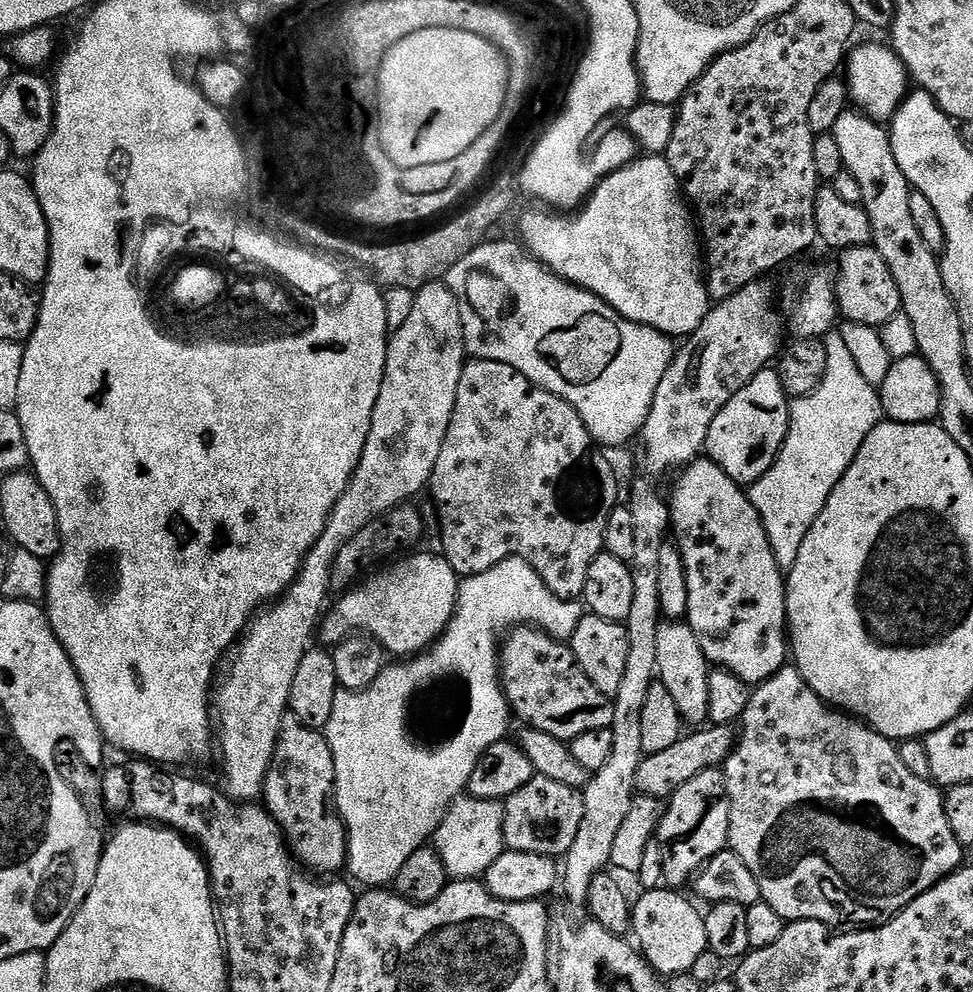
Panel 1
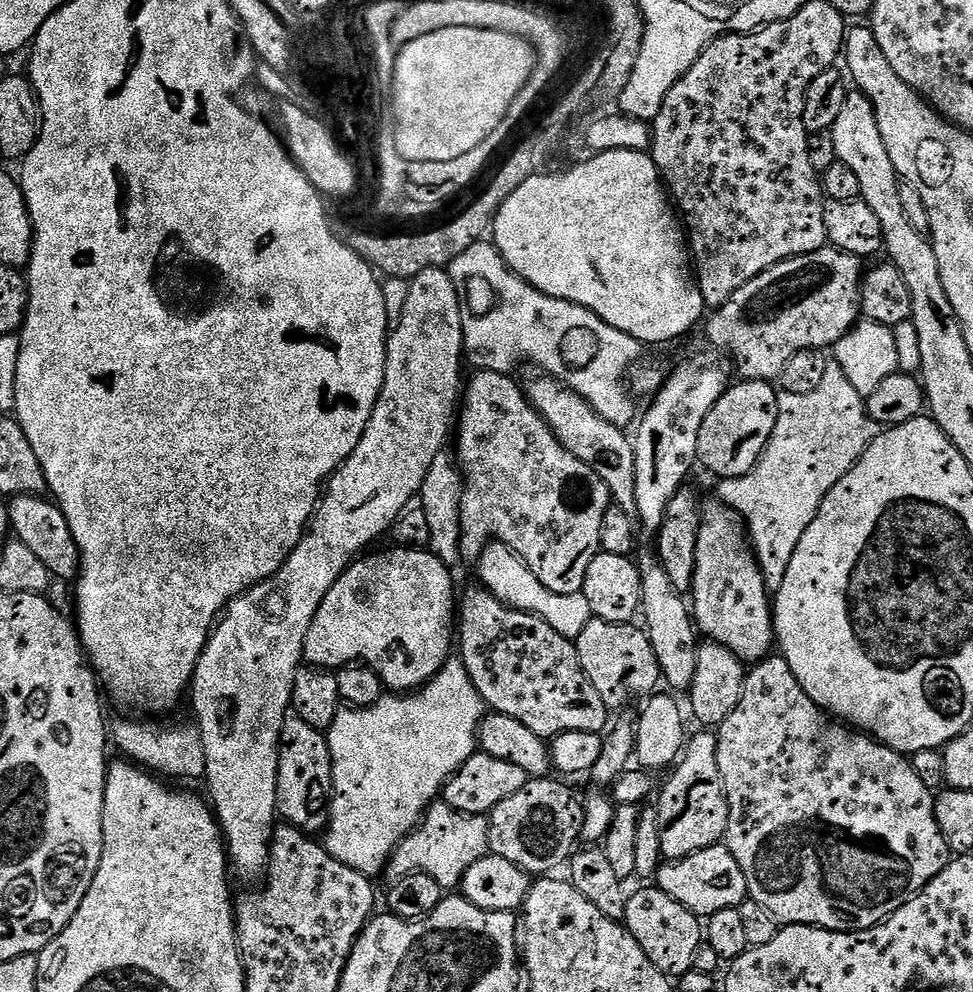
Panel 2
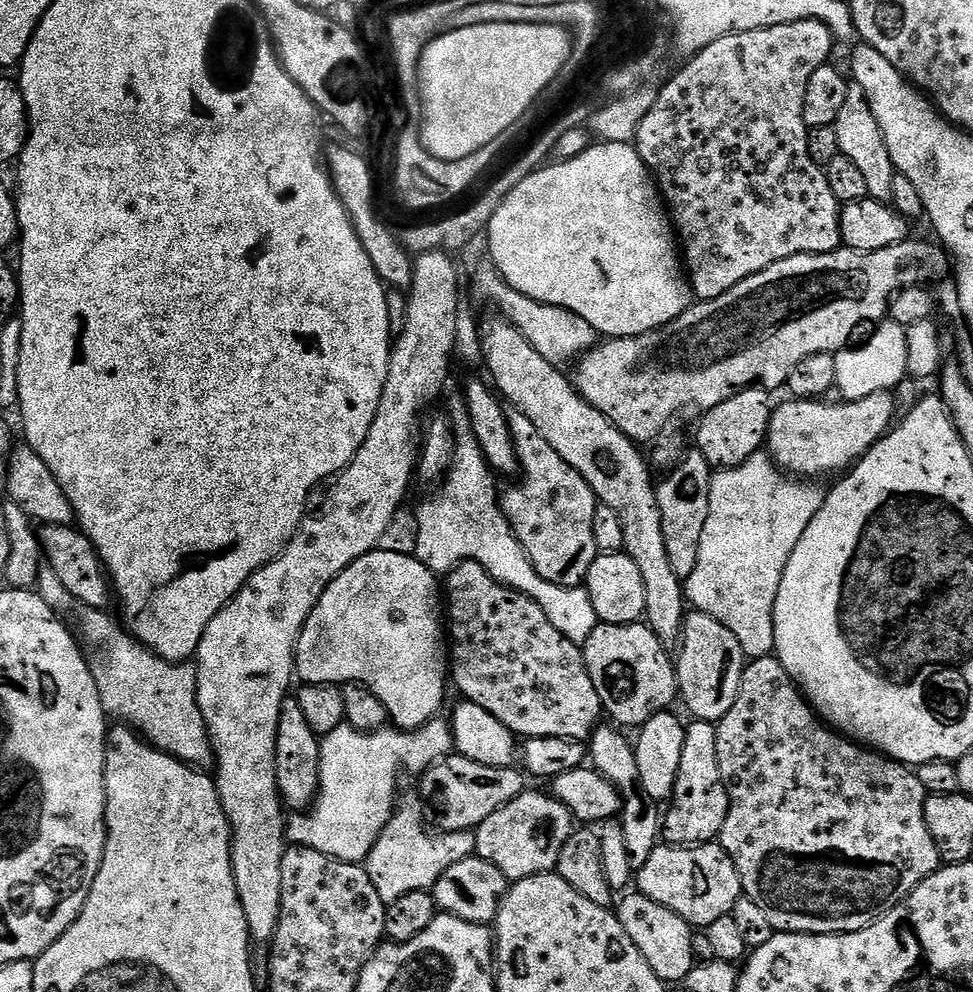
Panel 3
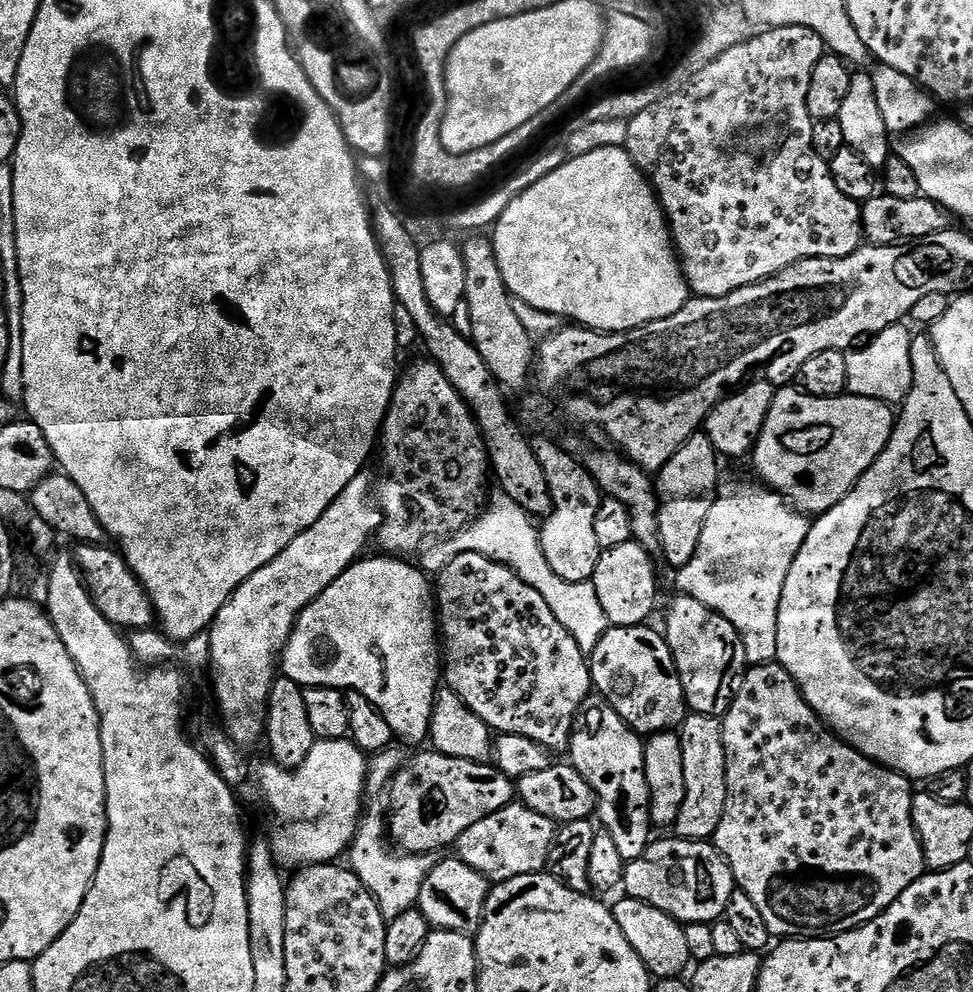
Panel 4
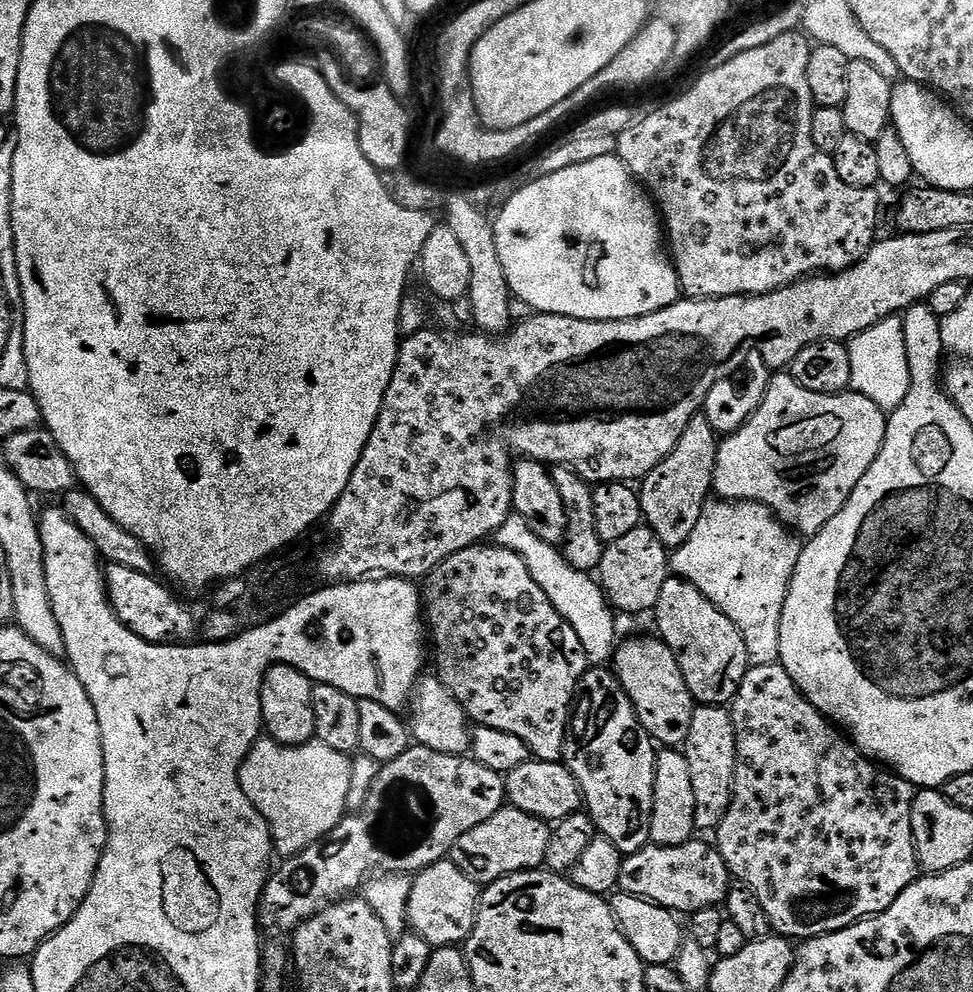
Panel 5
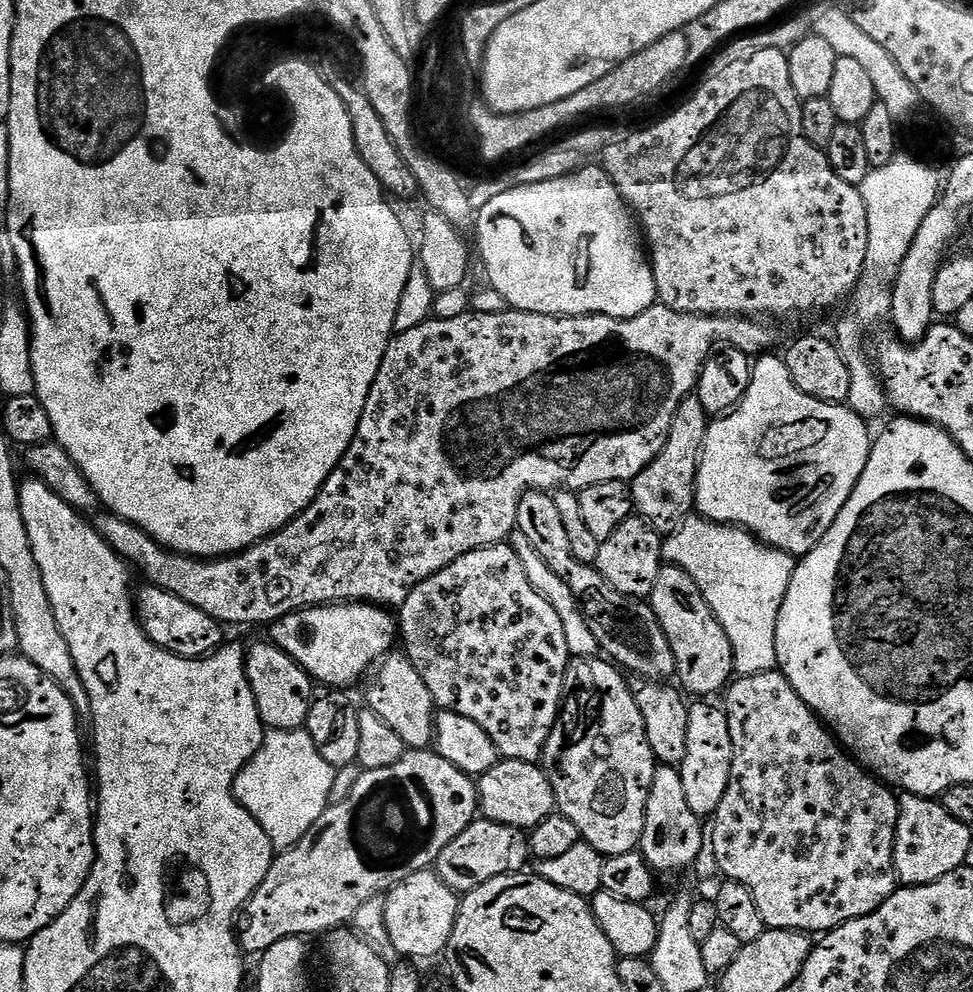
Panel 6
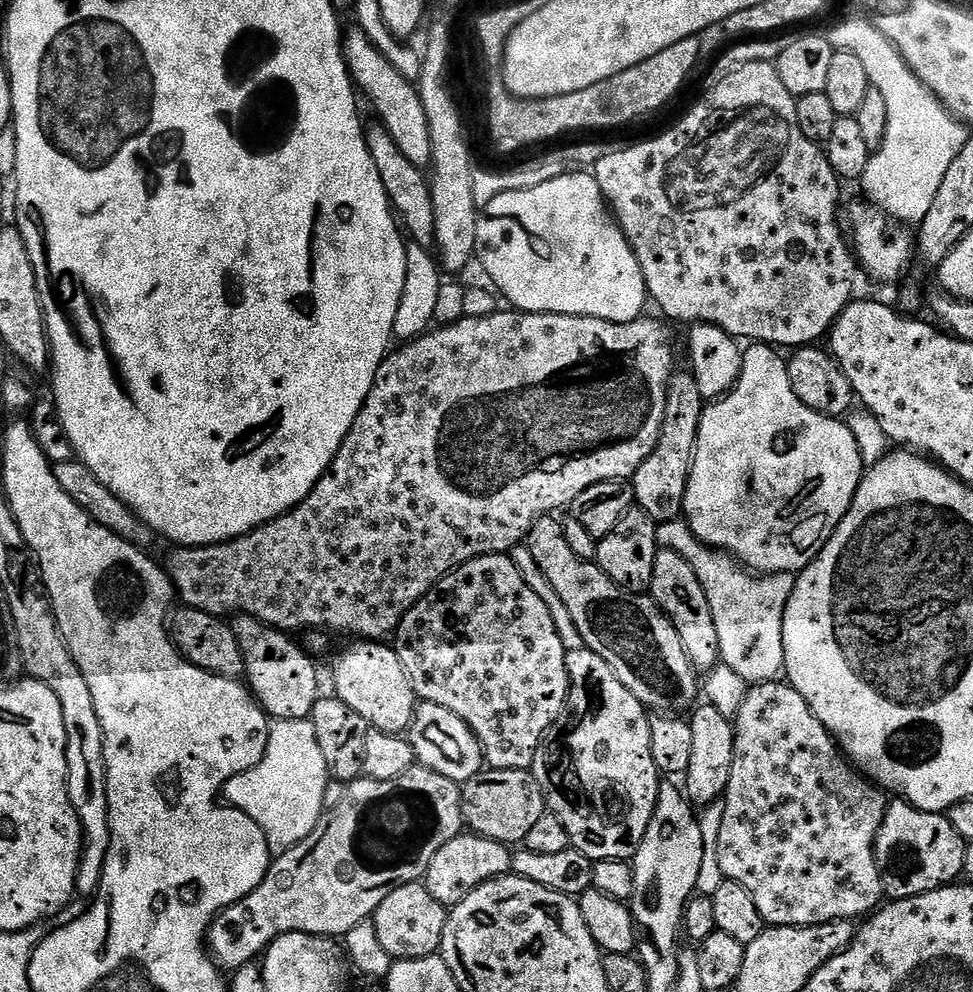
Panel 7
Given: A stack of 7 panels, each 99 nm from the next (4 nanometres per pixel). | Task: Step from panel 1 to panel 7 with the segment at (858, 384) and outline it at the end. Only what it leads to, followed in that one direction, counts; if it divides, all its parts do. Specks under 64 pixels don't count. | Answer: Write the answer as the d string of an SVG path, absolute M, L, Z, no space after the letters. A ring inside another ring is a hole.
M681 518L679 520L668 520L665 524L659 525L656 529L656 542L661 549L669 548L678 554L682 554L682 558L686 558L686 562L690 562L690 566L694 566L694 574L698 574L698 582L702 582L702 590L706 590L706 602L710 602L710 614L714 614L714 627L718 629L718 646L720 647L720 659L726 666L730 666L730 670L734 670L734 674L741 676L748 685L753 684L769 684L771 680L777 679L784 672L784 647L782 646L782 626L784 625L784 615L786 614L786 606L790 602L790 594L796 585L796 576L790 572L773 572L771 574L753 574L751 571L745 570L733 557L729 556L723 550L713 550L704 544L701 540L696 539L696 535L692 533L692 528L688 525L688 521Z

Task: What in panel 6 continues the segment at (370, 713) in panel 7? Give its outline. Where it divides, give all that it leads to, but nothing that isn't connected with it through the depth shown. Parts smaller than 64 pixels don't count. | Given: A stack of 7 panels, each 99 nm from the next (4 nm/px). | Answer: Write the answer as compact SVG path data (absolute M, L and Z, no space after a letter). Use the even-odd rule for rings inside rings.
M396 650L385 656L379 667L371 673L367 684L364 700L368 704L365 705L371 712L378 714L378 718L382 718L390 730L396 731L405 749L424 750L433 743L437 718L437 713L432 712L434 701L430 690L426 690L426 682L422 682L422 674L414 670L403 651Z

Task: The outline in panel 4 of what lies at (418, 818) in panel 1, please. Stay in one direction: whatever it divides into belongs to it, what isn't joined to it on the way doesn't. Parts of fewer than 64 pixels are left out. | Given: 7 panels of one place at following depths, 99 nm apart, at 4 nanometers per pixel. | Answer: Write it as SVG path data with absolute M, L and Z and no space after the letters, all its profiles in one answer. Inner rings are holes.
M351 739L343 740L317 740L314 750L310 750L310 754L306 758L306 762L302 762L302 766L291 770L280 768L271 762L265 762L260 768L260 792L264 795L264 800L268 803L268 808L272 811L272 836L270 835L270 843L272 853L276 859L276 865L282 870L299 870L308 867L309 864L327 864L329 862L339 861L340 855L347 853L352 846L352 840L356 836L356 829L362 819L362 807L360 808L360 799L366 796L365 776L368 772L368 763L365 753L361 752L358 745L353 744Z

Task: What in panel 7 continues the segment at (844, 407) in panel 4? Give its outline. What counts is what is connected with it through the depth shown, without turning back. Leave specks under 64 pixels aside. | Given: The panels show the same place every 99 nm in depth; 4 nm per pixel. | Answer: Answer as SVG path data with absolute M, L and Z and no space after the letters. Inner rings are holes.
M753 343L743 349L743 354L742 374L738 378L735 390L729 392L727 396L723 396L721 400L709 403L700 419L696 453L692 459L692 472L688 476L682 516L688 521L696 539L701 540L713 550L727 552L745 569L751 570L753 573L790 572L799 574L812 565L814 558L818 558L821 545L832 537L832 531L840 525L842 518L850 510L858 486L864 478L866 465L858 450L858 442L854 442L854 434L850 434L847 423L843 419L835 416L823 416L810 410L802 402L802 398L798 398L798 394L794 394L794 386L790 386L790 374L785 357L773 345Z

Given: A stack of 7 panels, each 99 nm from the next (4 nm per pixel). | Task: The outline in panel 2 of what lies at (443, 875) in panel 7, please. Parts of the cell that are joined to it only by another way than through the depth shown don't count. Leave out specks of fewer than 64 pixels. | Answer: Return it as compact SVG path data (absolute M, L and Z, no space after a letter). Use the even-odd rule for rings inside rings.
M529 778L518 794L510 794L510 798L498 802L488 816L489 853L506 858L506 862L514 862L514 866L529 874L552 874L559 864L567 865L582 840L580 831L584 825L584 805L581 797L576 797L563 783L567 784L560 778Z

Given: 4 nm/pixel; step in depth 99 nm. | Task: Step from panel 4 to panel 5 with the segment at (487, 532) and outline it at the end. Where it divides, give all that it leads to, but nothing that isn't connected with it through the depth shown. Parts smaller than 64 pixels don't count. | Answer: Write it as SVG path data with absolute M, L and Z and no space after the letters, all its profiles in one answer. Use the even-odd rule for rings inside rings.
M517 526L510 529L502 544L520 556L532 576L532 581L542 589L545 598L560 615L561 621L567 627L568 624L572 627L573 634L580 639L580 648L584 651L585 658L592 664L600 664L604 659L605 663L613 655L614 643L612 644L612 618L608 614L610 608L604 593L600 591L599 583L591 575L569 567L553 545L542 542L526 527Z

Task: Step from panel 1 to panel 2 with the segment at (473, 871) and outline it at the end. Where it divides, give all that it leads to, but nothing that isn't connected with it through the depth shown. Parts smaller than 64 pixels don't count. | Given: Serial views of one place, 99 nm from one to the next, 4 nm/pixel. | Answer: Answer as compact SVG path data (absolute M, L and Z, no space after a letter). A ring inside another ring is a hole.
M434 802L428 807L417 828L401 842L399 848L392 851L392 857L388 859L386 865L386 872L387 875L392 875L393 881L400 880L403 876L413 876L416 872L421 872L430 878L434 878L434 882L438 882L438 886L442 886L446 890L456 890L459 889L464 880L466 870L470 870L470 866L474 866L474 862L478 862L478 858L486 855L489 855L488 816L456 812L448 804Z

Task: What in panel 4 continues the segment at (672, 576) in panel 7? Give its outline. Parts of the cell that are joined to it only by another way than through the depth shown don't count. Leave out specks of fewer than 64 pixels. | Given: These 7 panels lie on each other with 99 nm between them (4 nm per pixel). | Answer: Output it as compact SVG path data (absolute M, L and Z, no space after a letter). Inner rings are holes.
M676 594L669 602L668 625L662 632L680 675L685 705L703 716L723 717L732 705L734 689L746 668L740 632L722 614L683 594Z

